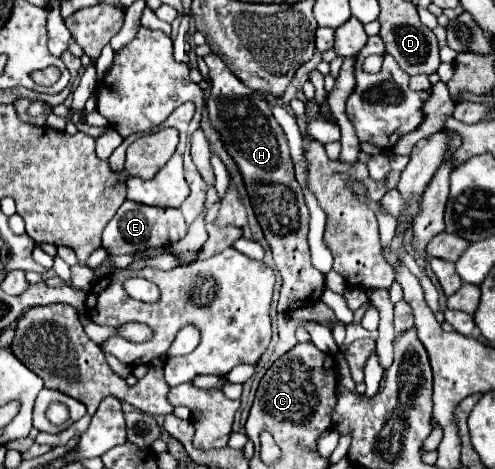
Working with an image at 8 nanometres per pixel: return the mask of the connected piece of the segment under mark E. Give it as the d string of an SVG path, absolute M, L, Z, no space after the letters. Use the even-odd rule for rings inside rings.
M125 200L117 210L117 214L105 226L103 246L109 250L109 254L129 254L149 246L161 246L165 242L177 242L185 236L185 232L187 224L179 208L151 208L145 204Z

